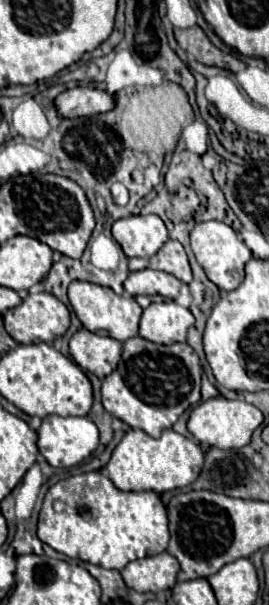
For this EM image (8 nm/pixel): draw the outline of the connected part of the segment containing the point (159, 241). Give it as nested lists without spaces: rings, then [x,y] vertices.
[[[158,215],[118,219],[112,225],[112,235],[128,257],[152,257],[168,241],[168,229]]]

